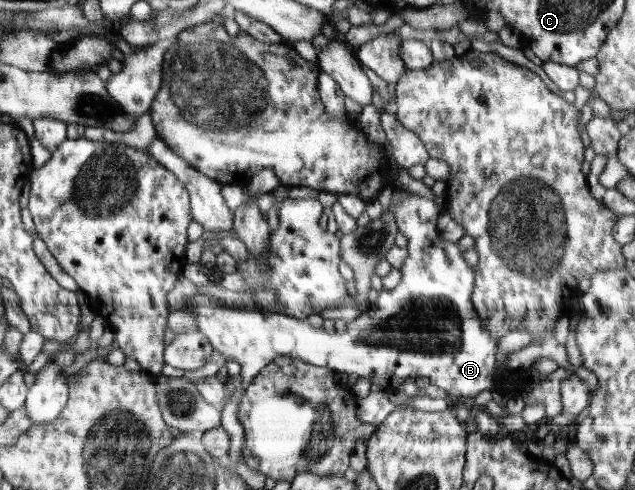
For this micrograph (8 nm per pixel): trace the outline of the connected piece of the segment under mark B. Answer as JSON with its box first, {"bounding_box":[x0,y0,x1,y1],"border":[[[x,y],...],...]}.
{"bounding_box":[186,187,500,466],"border":[[[396,187],[392,188],[392,196],[390,201],[389,212],[394,215],[395,223],[397,224],[397,230],[405,234],[406,240],[408,240],[407,250],[408,256],[404,261],[404,265],[401,267],[402,278],[400,283],[392,289],[386,290],[382,289],[379,291],[379,296],[375,300],[375,306],[371,306],[362,314],[362,316],[354,319],[350,324],[347,325],[347,331],[345,333],[337,333],[334,331],[329,332],[328,336],[325,337],[319,328],[314,328],[310,324],[308,324],[307,319],[297,319],[293,316],[286,316],[282,313],[270,313],[264,312],[260,309],[233,309],[228,306],[224,306],[221,301],[212,295],[206,294],[196,294],[192,299],[193,301],[188,302],[188,306],[186,306],[187,310],[190,310],[195,314],[195,319],[197,322],[197,328],[200,333],[204,333],[208,340],[211,341],[211,344],[214,348],[222,355],[224,355],[227,359],[234,359],[236,362],[241,364],[241,388],[236,389],[236,392],[231,396],[230,400],[224,400],[220,405],[222,409],[222,424],[221,427],[232,437],[232,450],[228,452],[229,458],[228,463],[232,466],[238,465],[238,460],[240,460],[240,449],[242,449],[242,442],[244,442],[245,438],[245,430],[242,426],[242,423],[238,420],[238,405],[243,395],[243,391],[251,386],[251,383],[254,381],[256,375],[259,374],[260,371],[263,370],[267,364],[270,364],[277,356],[291,356],[296,358],[301,358],[305,360],[308,364],[313,364],[316,367],[326,367],[331,368],[333,371],[340,372],[348,372],[348,374],[358,374],[358,376],[364,378],[368,378],[371,383],[375,382],[379,384],[386,390],[396,390],[399,387],[399,384],[402,384],[403,380],[406,379],[416,379],[419,376],[426,376],[426,378],[431,379],[431,384],[435,384],[445,390],[448,395],[451,395],[453,399],[457,399],[461,396],[465,397],[475,397],[482,390],[489,390],[493,379],[496,378],[496,364],[498,363],[498,353],[497,348],[499,344],[500,336],[492,336],[491,332],[488,332],[487,324],[483,322],[483,320],[479,317],[478,312],[476,312],[474,305],[474,288],[475,288],[475,271],[474,268],[470,267],[464,258],[462,257],[462,252],[459,250],[458,242],[456,243],[448,243],[448,241],[444,241],[440,239],[438,231],[437,231],[437,220],[439,219],[439,208],[437,204],[430,200],[429,198],[415,195],[412,191],[407,191],[404,188]]]}

